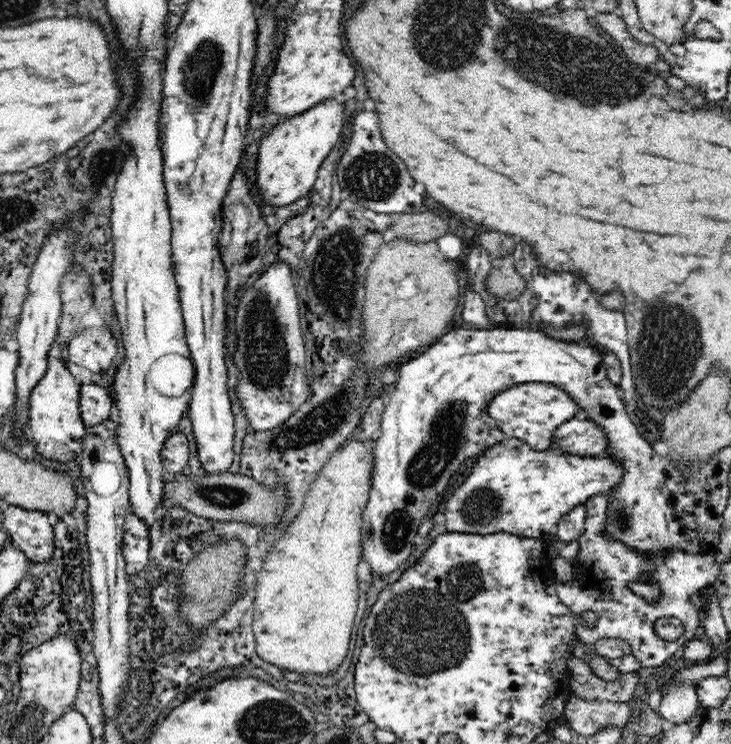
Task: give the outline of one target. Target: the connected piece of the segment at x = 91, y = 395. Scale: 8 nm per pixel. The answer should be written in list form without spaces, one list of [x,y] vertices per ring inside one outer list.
[[[94,381],[83,385],[79,393],[81,417],[87,427],[96,426],[113,417],[114,397],[106,392],[104,382]]]

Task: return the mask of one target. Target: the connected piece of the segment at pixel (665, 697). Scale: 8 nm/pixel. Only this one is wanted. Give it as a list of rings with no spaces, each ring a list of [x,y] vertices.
[[[671,680],[671,683],[663,683],[659,690],[662,693],[659,714],[664,717],[667,726],[692,720],[699,704],[695,685],[679,684]]]

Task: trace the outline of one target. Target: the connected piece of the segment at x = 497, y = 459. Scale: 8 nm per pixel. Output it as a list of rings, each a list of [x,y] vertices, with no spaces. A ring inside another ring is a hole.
[[[510,437],[487,447],[476,457],[470,474],[445,503],[445,525],[450,532],[471,535],[509,532],[521,537],[545,539],[557,530],[558,522],[566,512],[570,512],[578,504],[585,504],[590,496],[596,496],[598,492],[609,494],[616,488],[616,484],[620,484],[620,480],[621,466],[616,459],[612,459],[612,455],[606,454],[601,458],[566,455],[552,446],[537,451],[530,448],[524,440]]]

